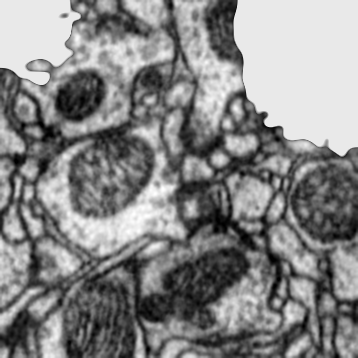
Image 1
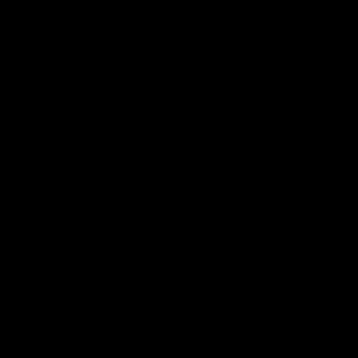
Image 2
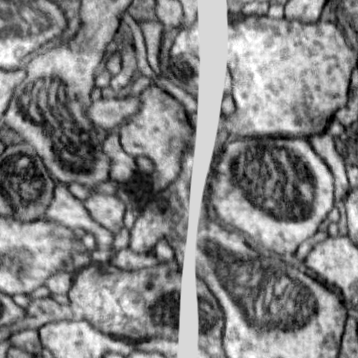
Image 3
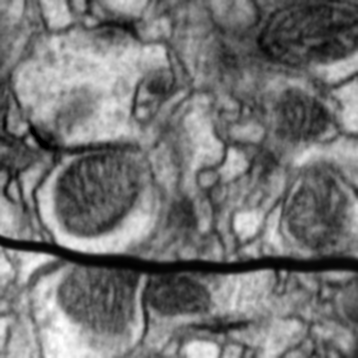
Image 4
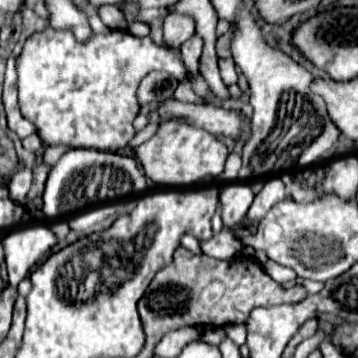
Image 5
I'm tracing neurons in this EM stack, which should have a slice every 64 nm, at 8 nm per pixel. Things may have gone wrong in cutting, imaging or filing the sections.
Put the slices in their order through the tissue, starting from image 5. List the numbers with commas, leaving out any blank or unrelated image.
5, 3, 4, 1

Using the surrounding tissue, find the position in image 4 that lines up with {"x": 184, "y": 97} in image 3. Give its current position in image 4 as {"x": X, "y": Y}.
{"x": 160, "y": 109}

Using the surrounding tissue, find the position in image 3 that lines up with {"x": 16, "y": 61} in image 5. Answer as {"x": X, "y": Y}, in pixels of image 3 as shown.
{"x": 352, "y": 54}

